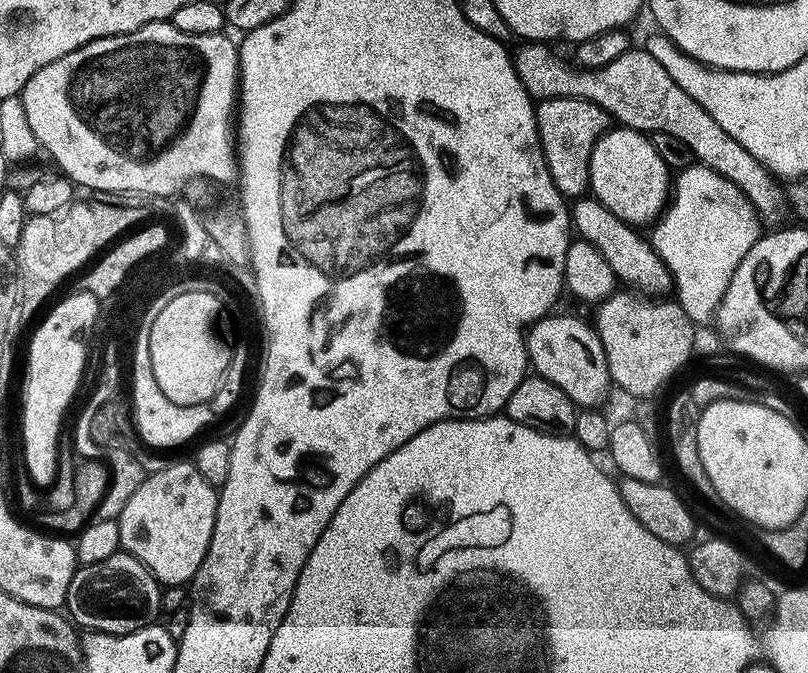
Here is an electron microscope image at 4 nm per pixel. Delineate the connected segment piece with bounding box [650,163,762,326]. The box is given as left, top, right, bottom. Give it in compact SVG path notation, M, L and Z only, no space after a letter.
M693 163L690 168L679 169L677 176L680 177L677 180L675 177L671 185L670 199L662 215L651 225L650 243L672 275L675 299L682 310L686 310L693 325L701 326L715 317L716 308L722 302L722 294L726 294L726 286L734 270L738 270L738 262L746 258L746 250L750 250L750 246L754 246L754 242L762 235L762 221L746 194L742 194L734 182L722 178L722 174Z

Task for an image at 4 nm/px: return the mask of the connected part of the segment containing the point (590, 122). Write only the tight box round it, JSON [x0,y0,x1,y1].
[535,98,610,198]

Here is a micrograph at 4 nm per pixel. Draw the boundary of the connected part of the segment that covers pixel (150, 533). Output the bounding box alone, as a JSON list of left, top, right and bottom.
[118,463,217,585]

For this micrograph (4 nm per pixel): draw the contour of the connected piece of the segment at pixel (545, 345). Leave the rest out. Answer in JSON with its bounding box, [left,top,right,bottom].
[526,314,610,406]

